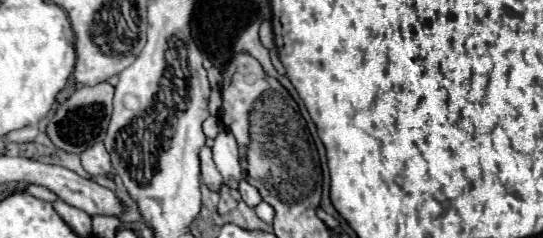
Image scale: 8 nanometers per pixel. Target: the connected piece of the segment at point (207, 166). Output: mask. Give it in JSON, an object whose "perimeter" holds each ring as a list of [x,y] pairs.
{"perimeter":[[[202,147],[199,158],[202,181],[208,185],[208,189],[220,191],[220,187],[222,187],[222,177],[220,177],[220,173],[218,173],[214,161],[212,161],[212,151],[210,151],[210,147]]]}

